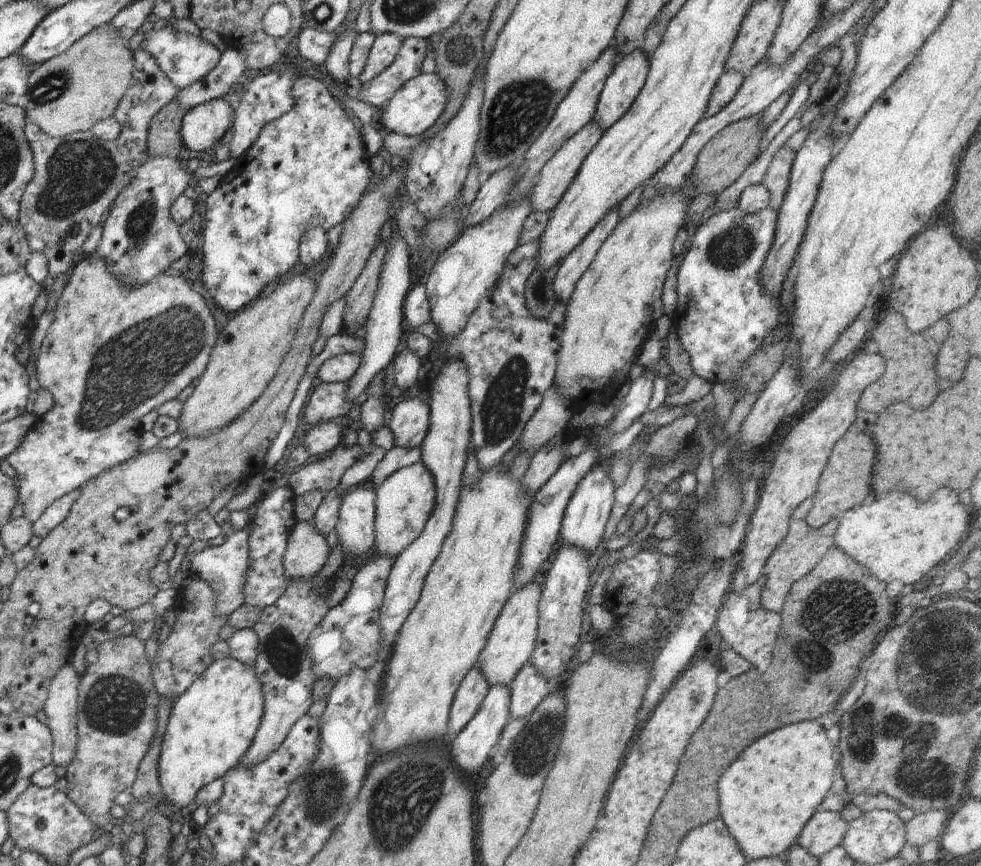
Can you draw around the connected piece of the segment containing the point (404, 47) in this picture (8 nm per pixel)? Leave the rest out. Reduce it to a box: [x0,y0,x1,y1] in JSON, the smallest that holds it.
[361,37,429,108]

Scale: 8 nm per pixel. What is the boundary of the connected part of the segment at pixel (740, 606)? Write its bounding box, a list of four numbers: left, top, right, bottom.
[717,574,782,675]

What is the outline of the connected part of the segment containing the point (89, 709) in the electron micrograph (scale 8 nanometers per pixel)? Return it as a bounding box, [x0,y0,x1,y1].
[61,634,159,829]

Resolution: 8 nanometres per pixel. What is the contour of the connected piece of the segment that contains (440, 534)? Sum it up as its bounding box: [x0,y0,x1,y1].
[379,357,471,662]

